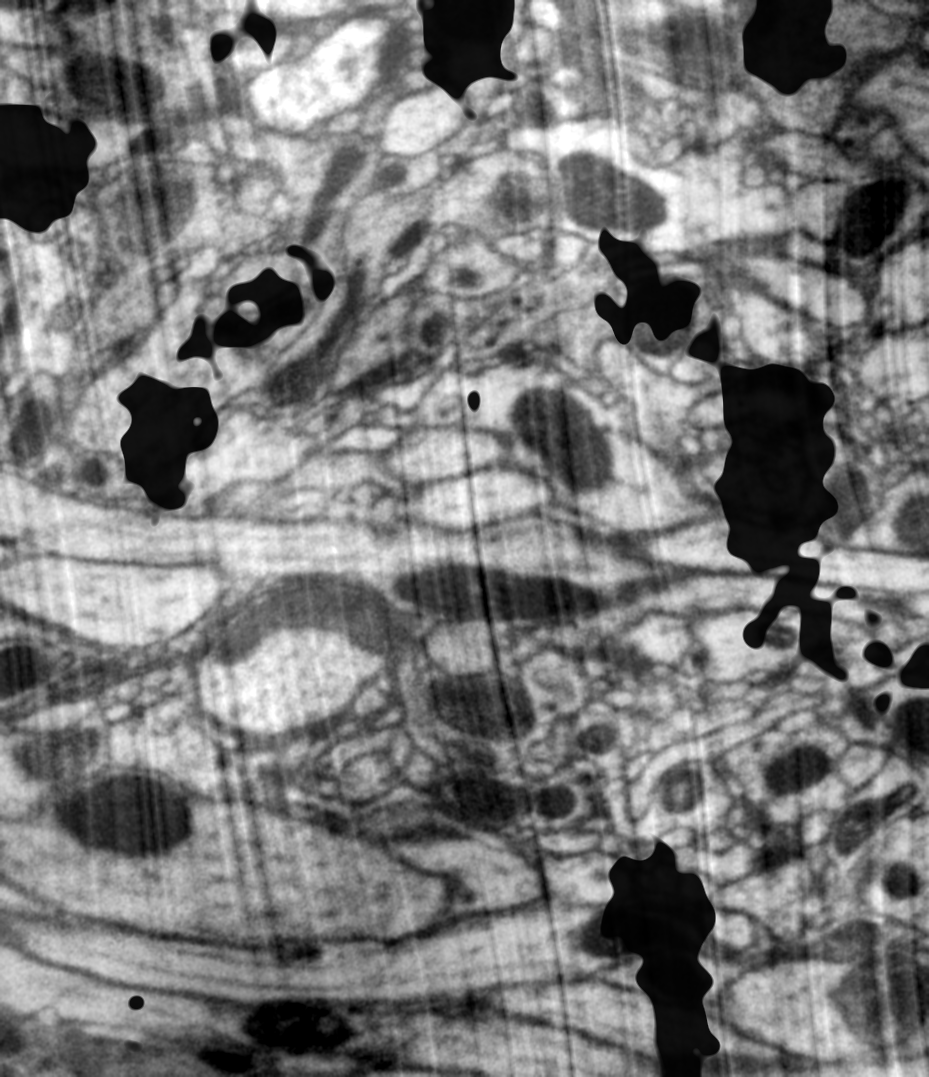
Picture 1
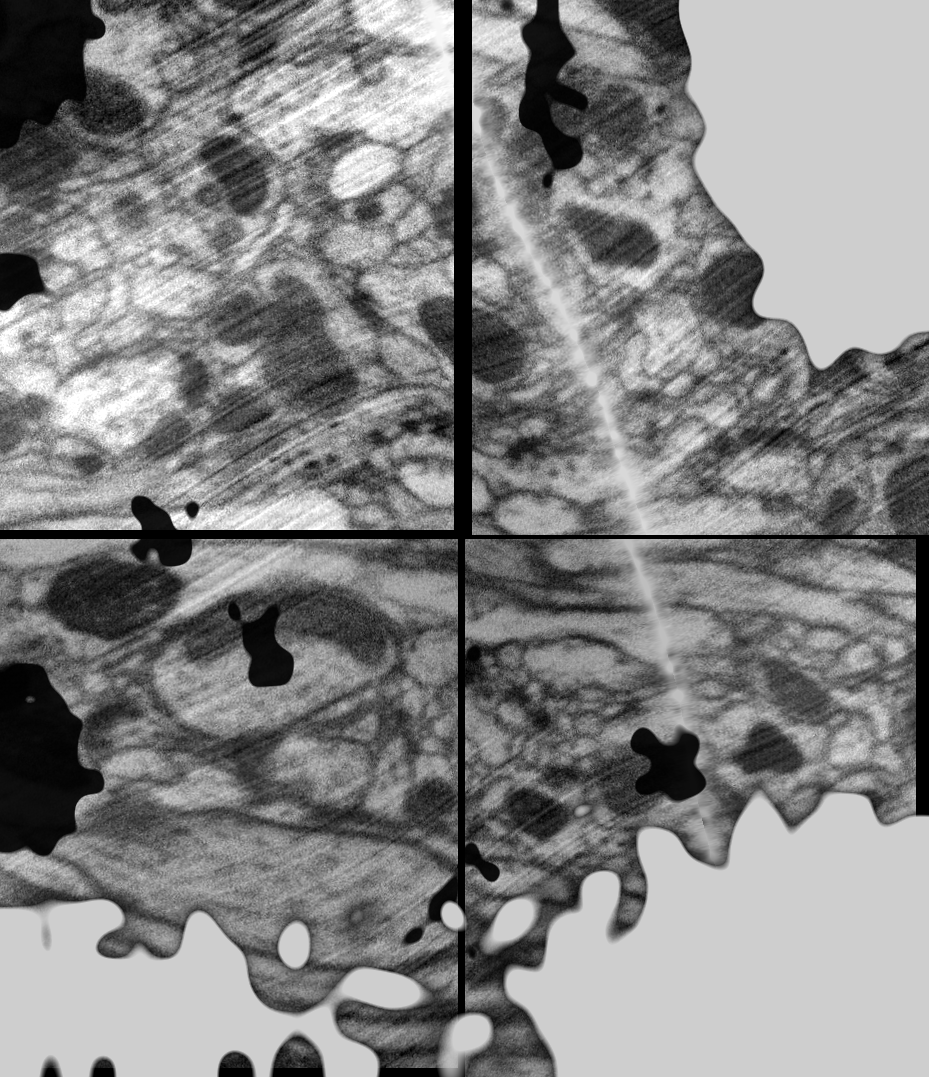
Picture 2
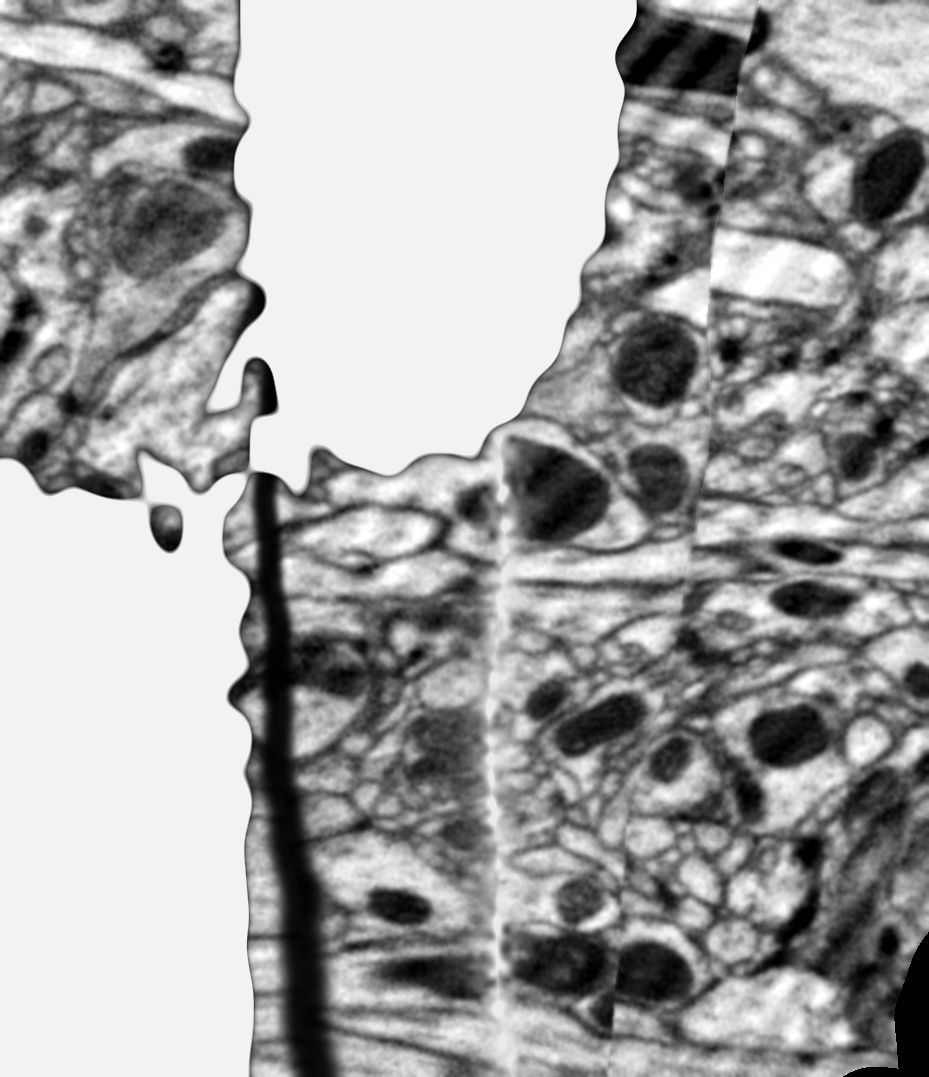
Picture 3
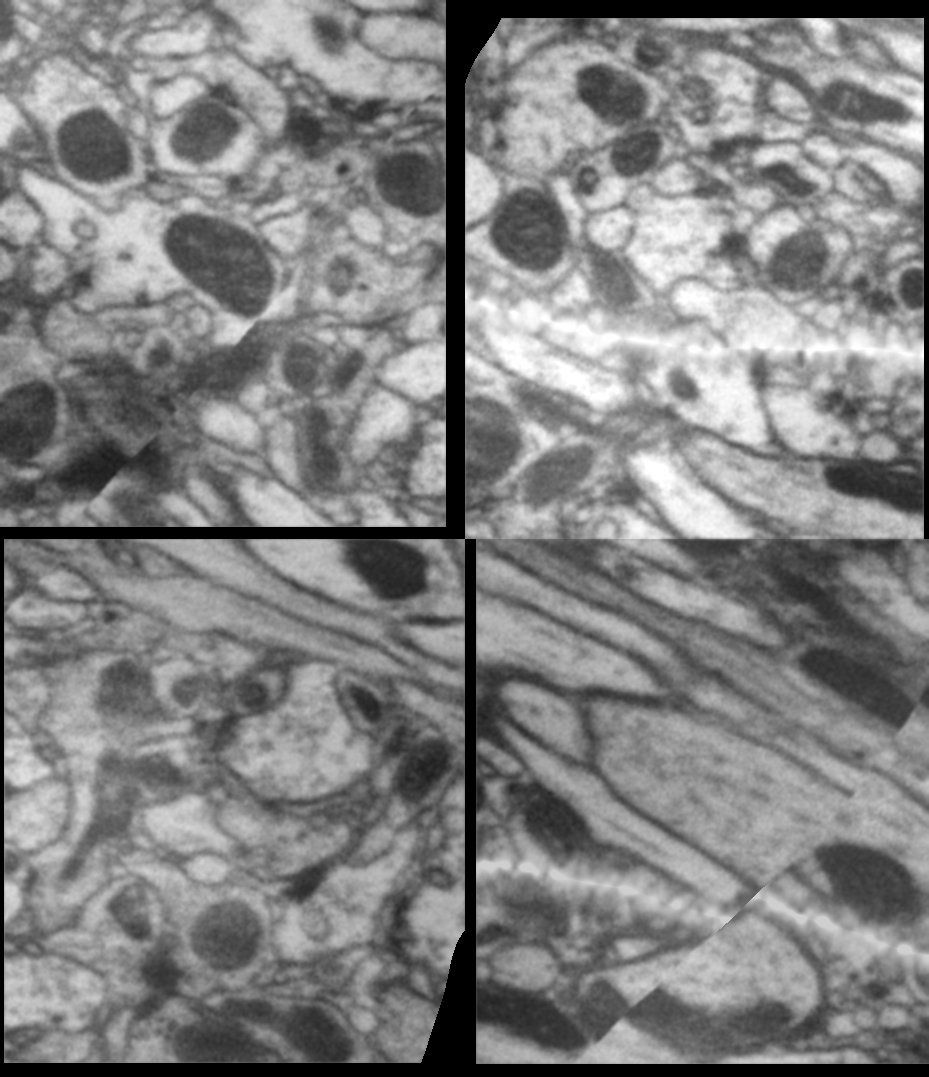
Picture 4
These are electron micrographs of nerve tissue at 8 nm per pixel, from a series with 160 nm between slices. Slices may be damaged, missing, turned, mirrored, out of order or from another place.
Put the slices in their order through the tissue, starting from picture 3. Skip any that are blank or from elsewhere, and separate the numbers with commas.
3, 1, 4, 2

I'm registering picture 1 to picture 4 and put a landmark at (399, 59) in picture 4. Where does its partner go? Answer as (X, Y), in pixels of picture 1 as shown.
(493, 424)

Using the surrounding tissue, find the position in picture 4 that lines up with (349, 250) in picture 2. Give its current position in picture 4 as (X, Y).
(49, 822)

